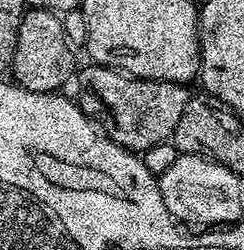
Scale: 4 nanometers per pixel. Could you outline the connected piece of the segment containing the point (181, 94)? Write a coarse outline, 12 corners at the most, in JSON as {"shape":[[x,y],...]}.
{"shape":[[79,68],[108,138],[137,153],[171,140],[185,84]]}

